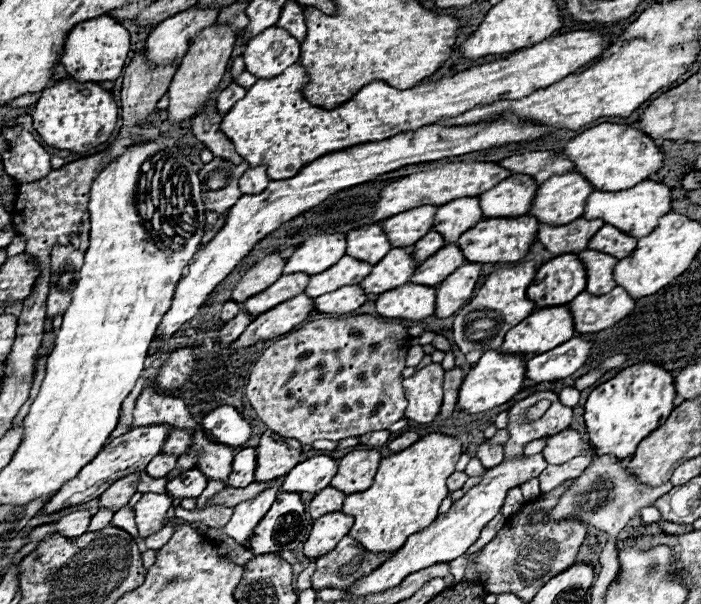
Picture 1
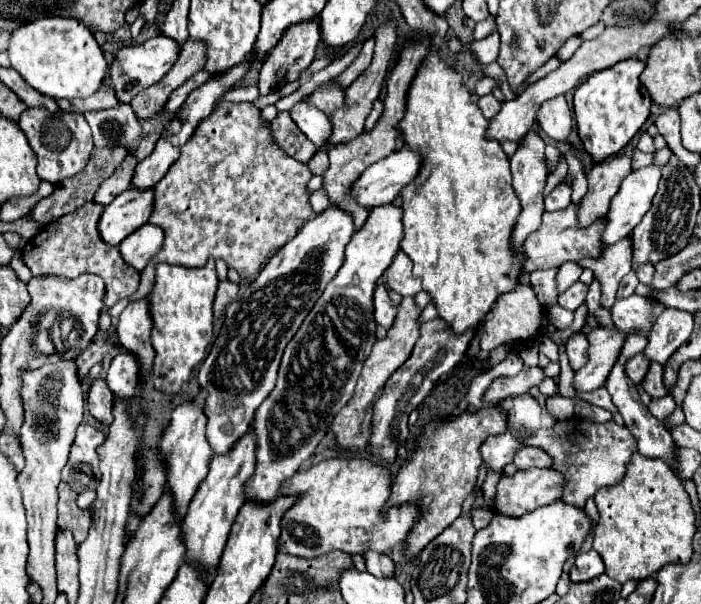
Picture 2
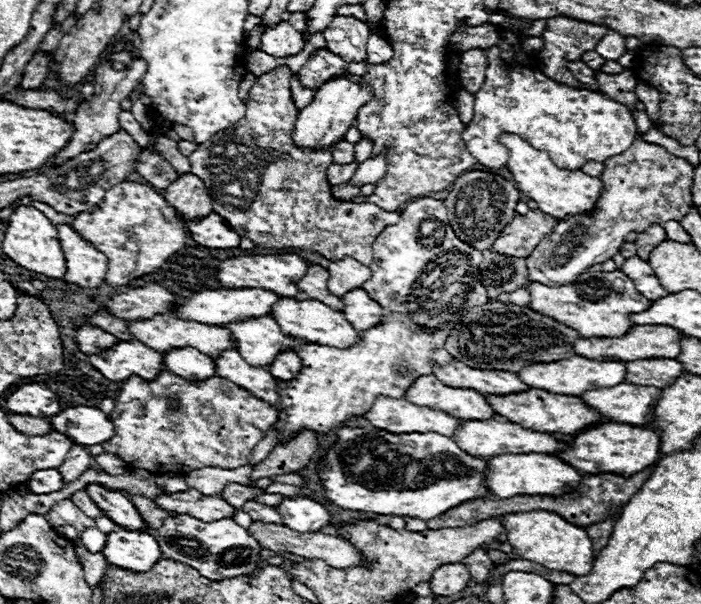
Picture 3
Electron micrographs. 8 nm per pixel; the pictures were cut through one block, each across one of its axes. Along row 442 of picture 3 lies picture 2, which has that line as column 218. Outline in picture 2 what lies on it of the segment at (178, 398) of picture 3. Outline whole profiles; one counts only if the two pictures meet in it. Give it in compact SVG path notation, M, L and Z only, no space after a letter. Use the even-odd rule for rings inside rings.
M218 102L214 112L204 118L192 138L180 148L180 158L170 166L170 170L166 172L166 176L154 186L154 208L152 208L152 214L148 218L150 224L154 226L160 226L164 230L164 244L160 248L160 252L156 254L156 260L158 262L168 262L168 264L178 264L178 266L204 266L208 258L222 258L230 268L236 268L240 278L250 278L250 276L256 276L262 266L268 262L268 258L278 252L290 238L294 238L298 234L298 230L314 216L310 204L308 204L308 194L304 190L306 182L312 178L310 170L306 164L300 164L296 160L290 160L290 156L286 156L286 152L280 152L278 146L272 142L272 136L270 136L270 126L264 126L262 120L260 120L260 110L250 104L250 102L240 102L240 104L234 104L234 102Z

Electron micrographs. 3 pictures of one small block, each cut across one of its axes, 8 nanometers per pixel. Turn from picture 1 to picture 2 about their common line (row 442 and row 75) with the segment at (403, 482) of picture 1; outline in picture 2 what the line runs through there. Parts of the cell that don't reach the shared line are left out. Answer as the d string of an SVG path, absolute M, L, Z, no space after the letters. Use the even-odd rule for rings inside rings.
M428 56L418 66L408 88L406 112L396 124L402 142L422 156L416 180L400 192L400 206L404 212L404 238L400 242L400 250L414 262L414 274L422 278L424 290L430 292L436 302L438 316L444 318L454 332L476 328L498 296L518 286L518 278L522 274L520 264L524 262L522 252L520 256L508 252L508 232L512 232L512 224L520 214L520 200L516 200L516 194L512 192L508 156L498 140L486 136L488 124L490 122L484 118L482 110L464 86L462 76L442 58Z

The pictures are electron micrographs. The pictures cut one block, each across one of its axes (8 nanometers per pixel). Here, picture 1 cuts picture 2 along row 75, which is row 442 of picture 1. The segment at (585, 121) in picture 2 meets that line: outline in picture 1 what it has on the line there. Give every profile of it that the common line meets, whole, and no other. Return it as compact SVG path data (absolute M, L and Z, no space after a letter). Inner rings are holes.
M636 362L614 378L606 380L598 388L592 390L586 402L586 428L592 446L596 446L600 454L616 454L618 458L628 458L636 452L640 440L644 440L650 432L666 422L670 412L674 410L674 378L672 374L654 362Z

